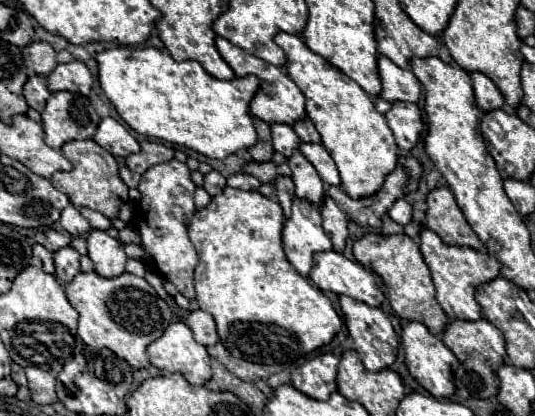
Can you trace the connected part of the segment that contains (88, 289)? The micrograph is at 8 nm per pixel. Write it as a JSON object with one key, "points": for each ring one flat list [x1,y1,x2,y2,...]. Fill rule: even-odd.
{"points":[[79,272,65,284,71,306,79,312,79,338,93,348,109,348,133,368,147,368,149,356,145,348,159,338,171,324,173,312,153,286,135,274,123,272,117,278,103,278,95,272]]}

